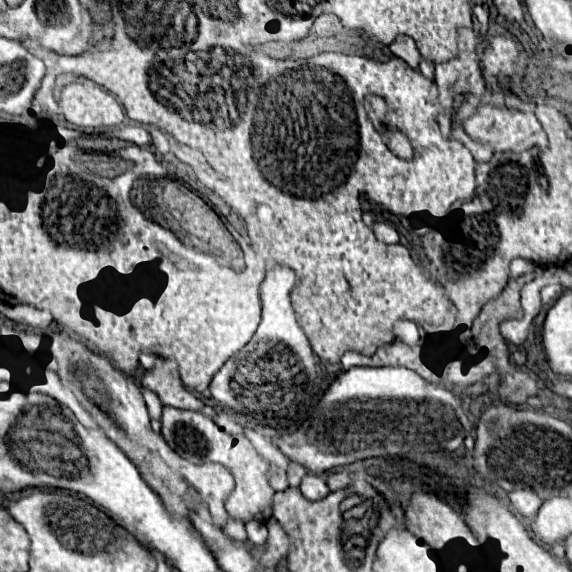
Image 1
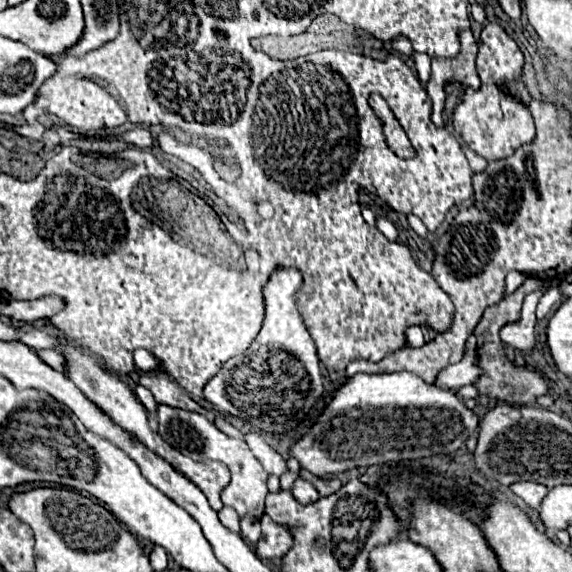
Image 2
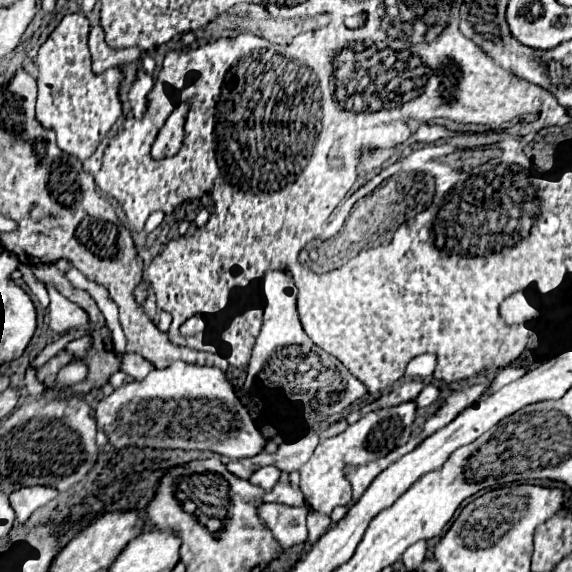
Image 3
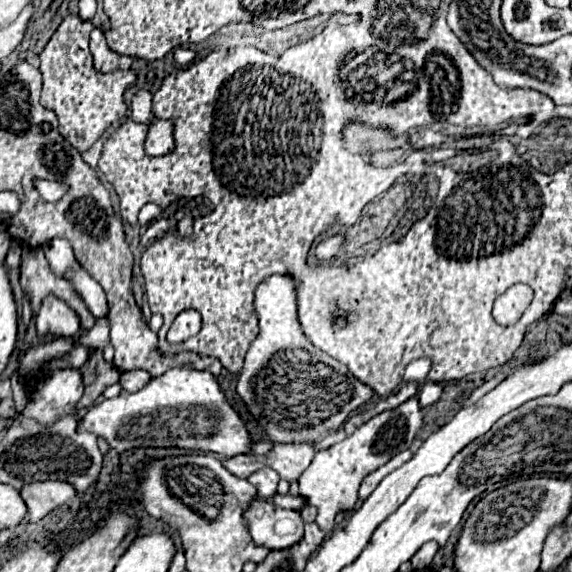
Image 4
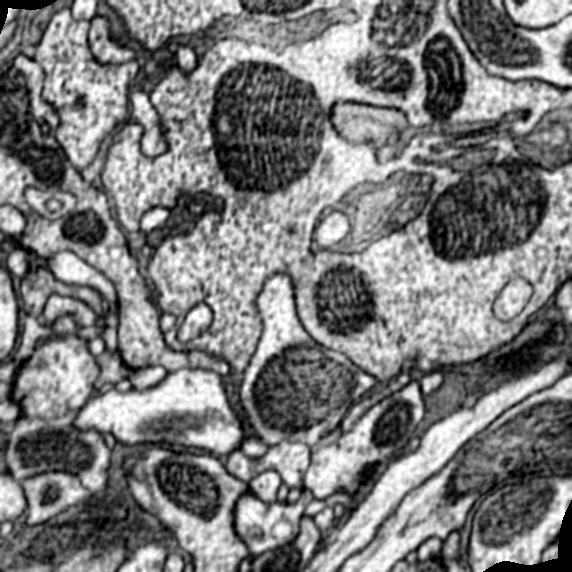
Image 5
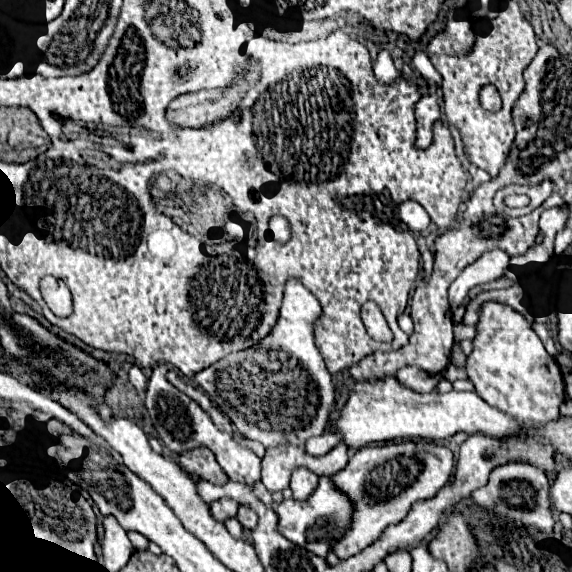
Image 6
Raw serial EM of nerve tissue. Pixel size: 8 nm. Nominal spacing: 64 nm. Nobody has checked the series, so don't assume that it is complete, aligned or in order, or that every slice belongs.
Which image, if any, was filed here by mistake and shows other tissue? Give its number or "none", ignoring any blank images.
none

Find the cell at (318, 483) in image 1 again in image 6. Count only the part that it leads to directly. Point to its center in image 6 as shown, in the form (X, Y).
(302, 483)

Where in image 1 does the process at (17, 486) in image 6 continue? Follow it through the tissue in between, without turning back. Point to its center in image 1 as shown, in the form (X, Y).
(84, 565)

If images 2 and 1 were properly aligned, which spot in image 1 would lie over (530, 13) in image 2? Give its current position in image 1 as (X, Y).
(535, 14)

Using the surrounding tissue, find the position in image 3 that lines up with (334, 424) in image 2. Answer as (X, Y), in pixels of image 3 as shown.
(236, 413)

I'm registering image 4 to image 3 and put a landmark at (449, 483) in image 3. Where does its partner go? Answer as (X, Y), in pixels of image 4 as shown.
(454, 486)

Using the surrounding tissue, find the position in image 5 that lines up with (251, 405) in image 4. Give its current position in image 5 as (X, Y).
(256, 405)

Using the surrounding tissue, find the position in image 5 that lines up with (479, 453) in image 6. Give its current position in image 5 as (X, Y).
(92, 453)

